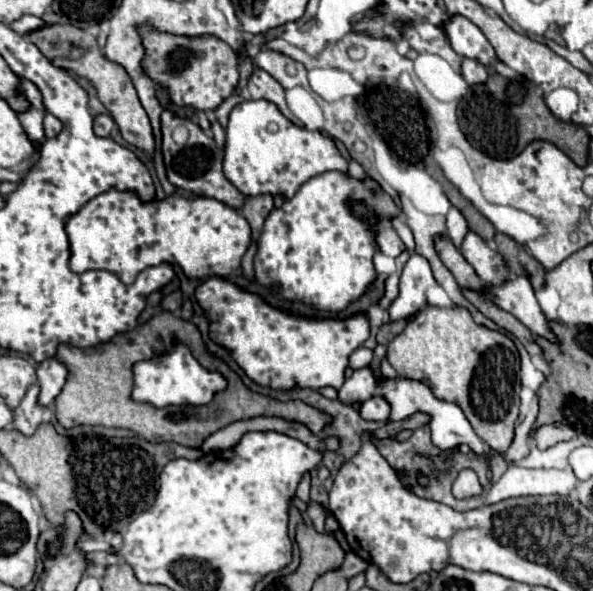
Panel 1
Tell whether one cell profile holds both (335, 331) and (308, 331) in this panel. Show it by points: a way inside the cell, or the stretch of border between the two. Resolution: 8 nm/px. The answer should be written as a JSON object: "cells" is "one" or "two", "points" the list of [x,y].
{"cells":"one","points":[[333,325]]}

